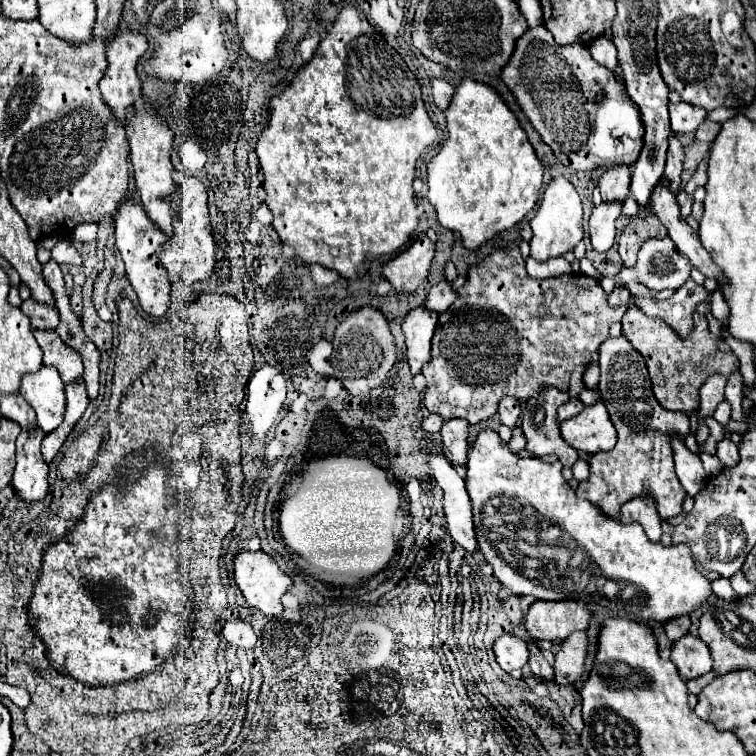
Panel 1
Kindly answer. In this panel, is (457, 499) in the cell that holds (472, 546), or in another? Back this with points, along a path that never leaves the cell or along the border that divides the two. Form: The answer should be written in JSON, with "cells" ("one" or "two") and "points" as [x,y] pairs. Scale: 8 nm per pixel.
{"cells":"one","points":[[460,535]]}

